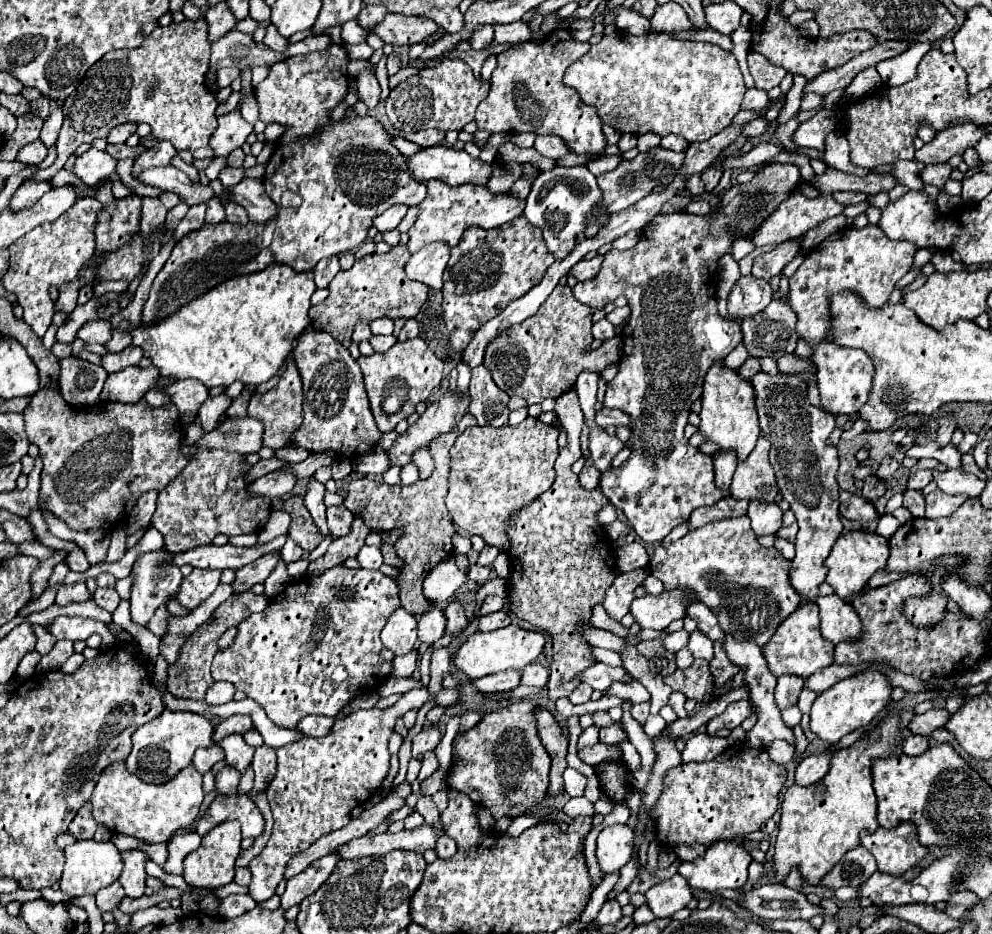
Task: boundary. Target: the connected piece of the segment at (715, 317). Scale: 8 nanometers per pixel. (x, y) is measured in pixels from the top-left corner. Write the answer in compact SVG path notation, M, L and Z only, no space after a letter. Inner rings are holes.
M772 162L772 164L762 166L750 182L746 182L746 184L736 184L736 186L732 186L730 190L726 190L726 192L722 194L722 198L720 198L720 204L718 204L716 208L712 208L710 214L706 214L706 216L694 216L694 214L686 214L686 212L676 212L676 214L656 214L656 216L644 226L644 230L642 230L642 234L640 234L640 240L638 240L638 244L636 244L634 248L630 248L630 250L616 250L616 248L608 250L608 252L604 254L600 272L598 272L592 280L578 282L578 284L574 286L574 296L576 296L580 302L584 302L586 306L589 306L594 312L596 309L603 309L608 303L614 302L616 296L626 296L626 298L628 298L628 304L630 304L630 308L632 308L632 316L630 316L630 320L628 320L628 324L624 326L624 332L622 332L622 340L624 340L624 348L622 348L622 350L624 350L624 354L622 354L620 370L618 370L618 376L606 384L606 400L604 400L604 406L608 406L608 408L618 408L618 410L630 414L630 418L632 418L632 438L630 438L630 442L628 442L628 448L632 450L632 454L630 454L630 458L628 458L628 462L626 462L624 466L612 468L610 472L604 472L602 478L600 478L600 486L602 486L604 496L606 496L618 510L622 510L622 512L626 514L630 526L636 530L636 534L638 534L644 542L662 542L664 536L666 536L672 528L676 528L678 524L686 522L686 520L690 518L690 514L692 514L696 508L700 508L700 506L712 506L712 504L716 504L720 498L724 498L724 496L730 494L728 490L718 490L718 488L714 486L714 466L712 466L712 456L702 454L698 448L690 446L688 440L684 438L684 426L686 426L686 422L688 422L690 406L694 404L696 398L702 396L704 376L706 376L708 368L710 368L716 360L726 358L726 356L742 342L740 322L722 318L722 316L718 314L718 308L716 308L716 274L718 274L718 260L720 260L724 254L730 254L732 244L734 244L736 238L738 238L738 240L742 240L742 238L750 240L752 234L756 232L756 228L760 228L760 224L762 224L762 222L764 222L764 220L766 220L766 218L768 218L768 216L770 216L770 214L786 200L786 196L792 194L792 188L796 188L798 182L800 182L800 170L798 170L794 164Z

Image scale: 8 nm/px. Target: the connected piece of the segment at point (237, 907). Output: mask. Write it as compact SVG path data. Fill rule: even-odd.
M230 894L220 902L219 914L224 918L236 918L240 914L246 914L254 906L256 902L252 900L250 894Z

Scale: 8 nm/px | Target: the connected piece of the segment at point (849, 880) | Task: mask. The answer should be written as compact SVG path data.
M858 846L854 850L848 850L842 860L822 878L820 884L830 890L836 890L840 886L858 886L874 872L876 860L872 858L872 854L868 854L866 848Z

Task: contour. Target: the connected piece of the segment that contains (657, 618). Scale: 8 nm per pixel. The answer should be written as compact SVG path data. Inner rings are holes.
M672 590L662 596L642 596L634 598L630 606L630 614L640 624L640 628L664 630L670 622L686 616L686 602L696 600L688 590Z

